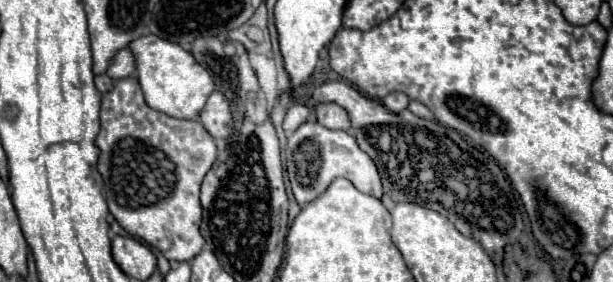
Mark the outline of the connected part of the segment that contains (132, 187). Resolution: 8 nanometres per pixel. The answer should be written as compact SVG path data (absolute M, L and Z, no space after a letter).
M136 78L116 80L114 88L102 96L102 128L96 146L100 148L98 172L104 178L108 208L128 234L158 248L170 262L188 262L204 246L200 234L200 184L216 160L212 138L226 138L232 128L230 106L222 92L214 90L208 96L200 122L178 120L152 110L144 102Z

